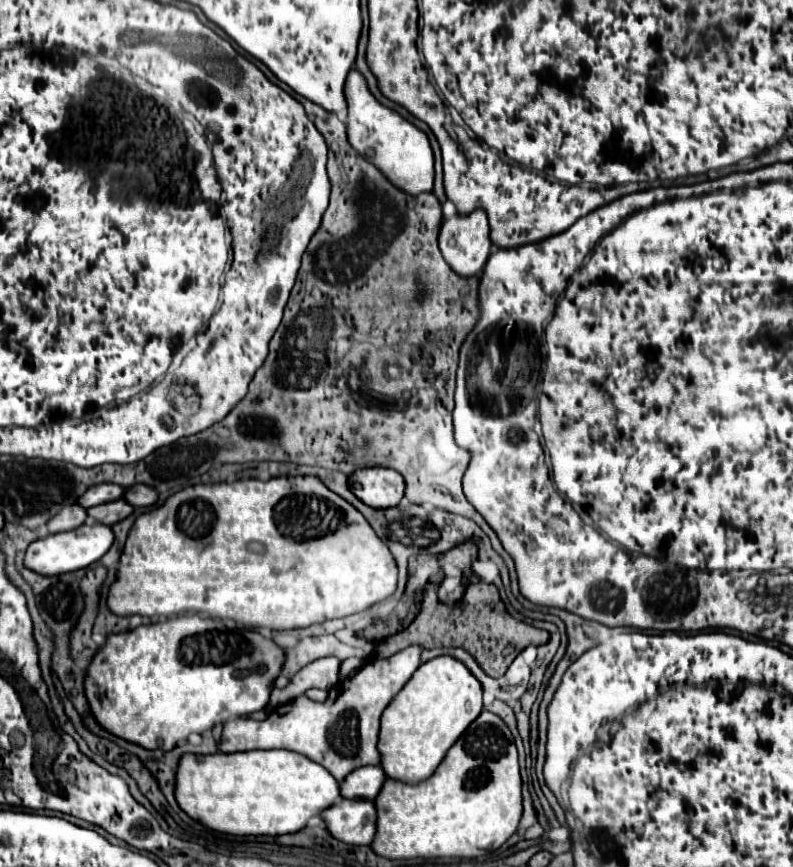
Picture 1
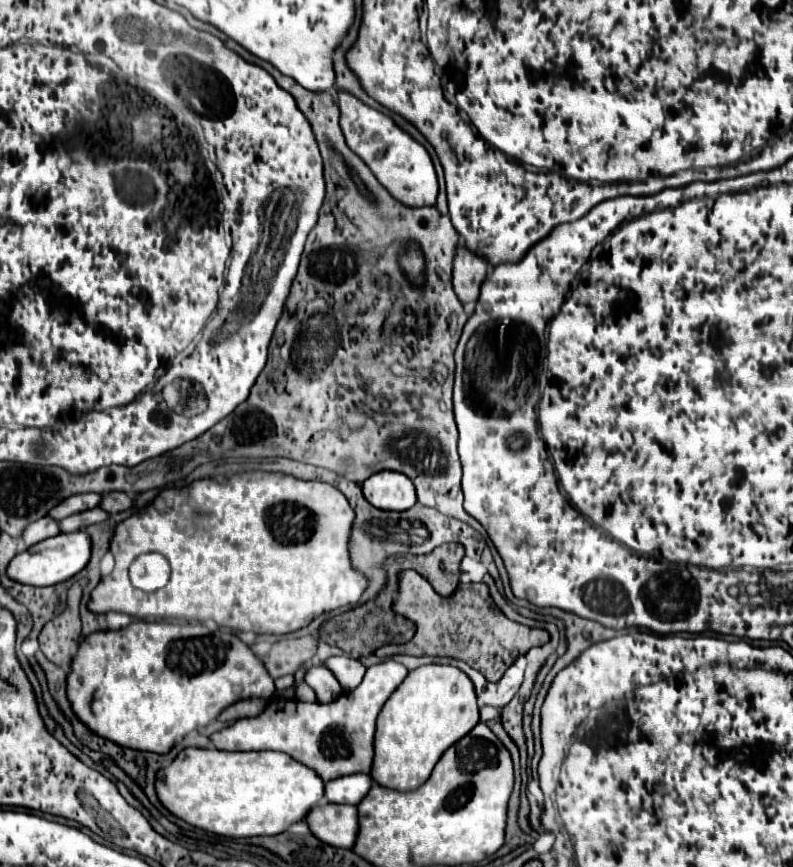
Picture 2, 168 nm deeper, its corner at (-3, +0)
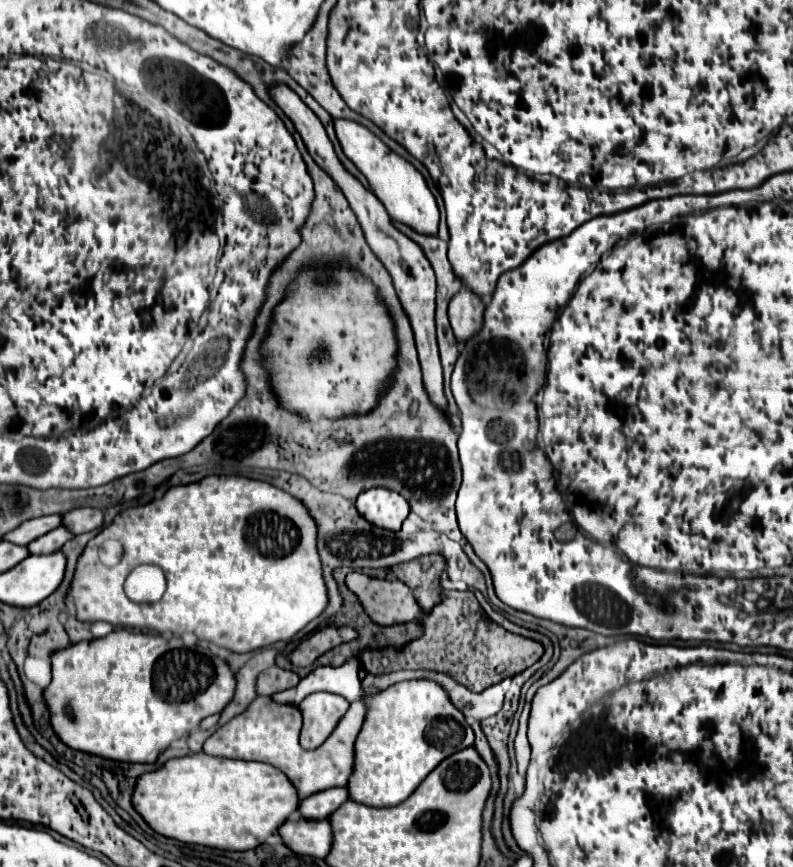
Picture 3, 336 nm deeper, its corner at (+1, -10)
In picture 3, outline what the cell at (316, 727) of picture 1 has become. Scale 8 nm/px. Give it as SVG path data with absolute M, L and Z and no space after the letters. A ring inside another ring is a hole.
M258 696L248 704L248 708L232 718L228 724L220 726L206 742L204 752L210 756L222 756L222 758L238 758L238 760L256 760L256 762L268 762L282 770L288 780L292 780L296 792L300 798L306 798L310 794L346 786L348 778L354 768L354 740L362 728L366 714L366 706L362 702L354 702L346 716L338 722L336 730L326 738L322 746L316 750L304 750L298 742L300 738L300 710L294 704L280 704L272 698Z

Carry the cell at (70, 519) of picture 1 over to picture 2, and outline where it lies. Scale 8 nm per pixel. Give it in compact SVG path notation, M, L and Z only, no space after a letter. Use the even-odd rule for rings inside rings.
M46 516L46 518L40 518L40 520L36 520L36 522L32 522L32 524L26 526L26 530L24 530L24 534L22 534L22 542L24 542L24 546L28 548L28 546L38 544L38 542L50 538L50 536L60 534L60 532L62 532L62 530L60 530L60 522Z

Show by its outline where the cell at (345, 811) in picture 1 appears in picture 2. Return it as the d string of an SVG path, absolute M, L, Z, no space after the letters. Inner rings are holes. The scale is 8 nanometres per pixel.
M322 802L312 808L306 820L312 834L326 844L336 848L352 848L356 844L356 834L360 830L356 806Z

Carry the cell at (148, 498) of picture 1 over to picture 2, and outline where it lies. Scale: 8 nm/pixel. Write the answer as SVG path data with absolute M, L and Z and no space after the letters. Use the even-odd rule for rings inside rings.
M108 492L102 496L102 502L100 506L106 510L106 512L122 512L122 510L128 510L134 506L134 498L130 498L126 492Z

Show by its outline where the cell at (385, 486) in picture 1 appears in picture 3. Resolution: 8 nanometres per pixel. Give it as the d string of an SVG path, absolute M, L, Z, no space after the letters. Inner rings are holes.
M372 488L368 492L362 492L356 500L356 510L370 522L376 524L378 528L386 530L400 530L402 522L406 520L410 508L408 502L386 488Z

